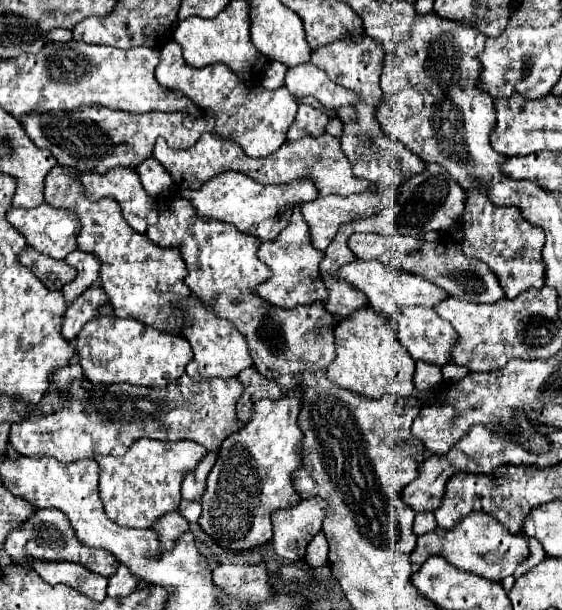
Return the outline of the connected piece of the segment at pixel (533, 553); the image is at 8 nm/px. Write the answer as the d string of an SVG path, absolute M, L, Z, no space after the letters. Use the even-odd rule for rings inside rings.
M528 539L528 549L530 549L530 555L526 557L526 561L522 561L522 565L518 565L518 569L514 571L514 577L522 577L524 573L528 573L532 567L536 567L544 557L546 557L546 551L542 549L542 545L536 541L536 539Z

